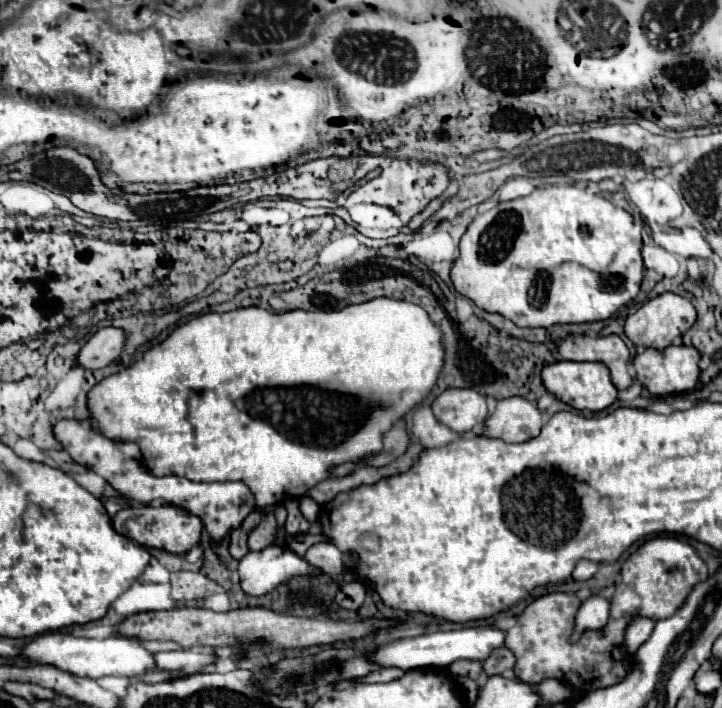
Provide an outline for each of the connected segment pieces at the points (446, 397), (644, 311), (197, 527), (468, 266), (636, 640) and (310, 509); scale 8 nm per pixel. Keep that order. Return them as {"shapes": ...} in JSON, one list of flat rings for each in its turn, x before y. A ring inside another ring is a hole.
{"shapes":[[[449,388,433,402,433,412,439,422,455,432,469,432,489,416,487,400,471,388]],[[665,292,649,302,645,302,635,314,627,316,625,320,625,334,627,338,635,344,635,346,645,346,645,348,655,348,655,350,663,350,669,344,673,344,673,340,677,336,683,336,697,320,697,312,695,306,683,298,677,296,673,292]],[[141,506,141,508,123,508,113,516,113,528,121,536,127,536,135,540,141,546,155,548,155,550,165,550,169,554,185,554,193,546,197,546,201,538,201,520,197,516,191,516,183,508,175,506]],[[549,186,549,188,537,188,533,190,529,196,523,198,515,198,511,202,503,202,497,204,495,208,491,208,485,214,479,214,467,228,467,232,461,238,461,254,455,260,453,268,451,268,451,280,455,290,473,300,479,308,487,310,487,312,497,312,509,320,513,320,519,326,527,326,527,328,535,328,535,326,555,326,555,324,581,324,581,322,595,322,595,320,607,320,617,308,625,306,627,302,631,302,637,292,639,292,639,284,643,278,643,258,641,258,641,234,637,232,635,224,633,224,633,216,629,212,625,212,619,206,613,206,607,198,597,196,597,194,589,194,585,190,579,190,575,186]],[[633,620,629,626,627,626,627,634,625,634,625,644,629,648,629,652,637,652,637,648,651,636,653,632,653,626,655,622,653,620]],[[301,498,301,512,303,512,303,516,305,516,309,522,315,522,317,512,319,512,319,504,315,504,313,500]]]}

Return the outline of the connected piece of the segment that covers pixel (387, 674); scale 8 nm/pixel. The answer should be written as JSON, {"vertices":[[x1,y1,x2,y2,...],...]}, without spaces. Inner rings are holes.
{"vertices":[[381,668,379,672,371,672,371,676,357,680,357,682,387,682,387,680,399,678,399,676,403,676,403,670,399,670,399,668]]}

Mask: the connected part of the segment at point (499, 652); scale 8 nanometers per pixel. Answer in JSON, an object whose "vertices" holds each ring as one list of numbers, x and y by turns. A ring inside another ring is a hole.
{"vertices":[[497,648,495,652,491,652,491,656,483,662,483,670,493,676,493,674,505,674,507,670,513,670,515,666,515,656,509,648]]}

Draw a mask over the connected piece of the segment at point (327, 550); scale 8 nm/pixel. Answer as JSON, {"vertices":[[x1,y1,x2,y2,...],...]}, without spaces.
{"vertices":[[313,544,307,554,305,560,311,560,313,566,321,568,327,576,331,576,333,582,343,584,343,554,333,546,333,544]]}

